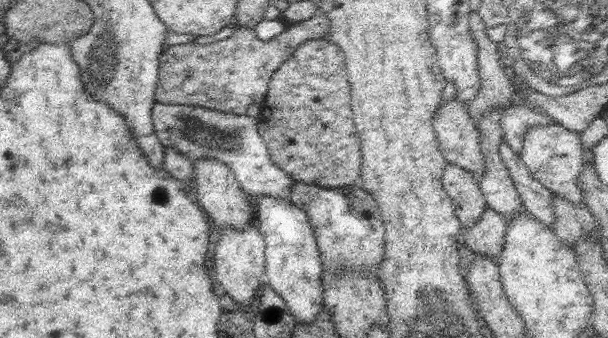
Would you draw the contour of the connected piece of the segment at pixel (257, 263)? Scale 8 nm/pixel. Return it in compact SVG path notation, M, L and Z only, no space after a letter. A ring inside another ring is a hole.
M253 221L253 225L247 230L233 230L225 228L220 231L215 247L215 275L217 282L227 297L231 297L231 303L239 306L254 305L258 301L257 292L260 290L266 275L264 236Z

